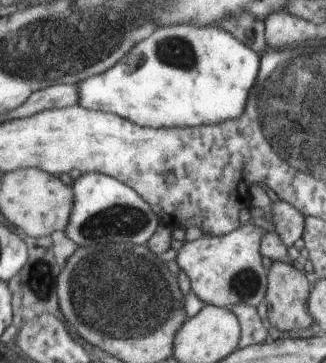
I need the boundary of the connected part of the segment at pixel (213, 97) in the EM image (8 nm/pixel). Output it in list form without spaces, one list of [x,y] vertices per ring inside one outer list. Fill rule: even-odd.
[[[164,24],[162,28],[155,29],[146,39],[137,42],[135,46],[116,64],[112,69],[106,70],[104,73],[98,73],[95,76],[86,78],[80,82],[78,86],[78,100],[76,104],[83,108],[95,109],[106,113],[116,114],[125,120],[130,120],[142,127],[158,128],[196,128],[196,126],[212,126],[220,124],[220,122],[235,121],[244,114],[244,108],[248,106],[248,98],[250,98],[252,90],[255,89],[260,69],[260,55],[251,50],[246,44],[239,42],[230,32],[227,32],[220,25],[216,26],[192,26],[192,24]]]

